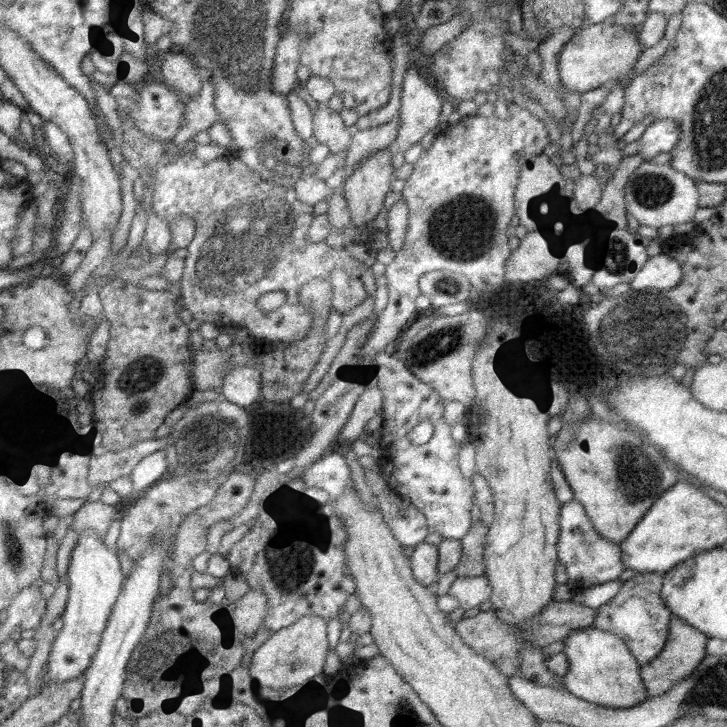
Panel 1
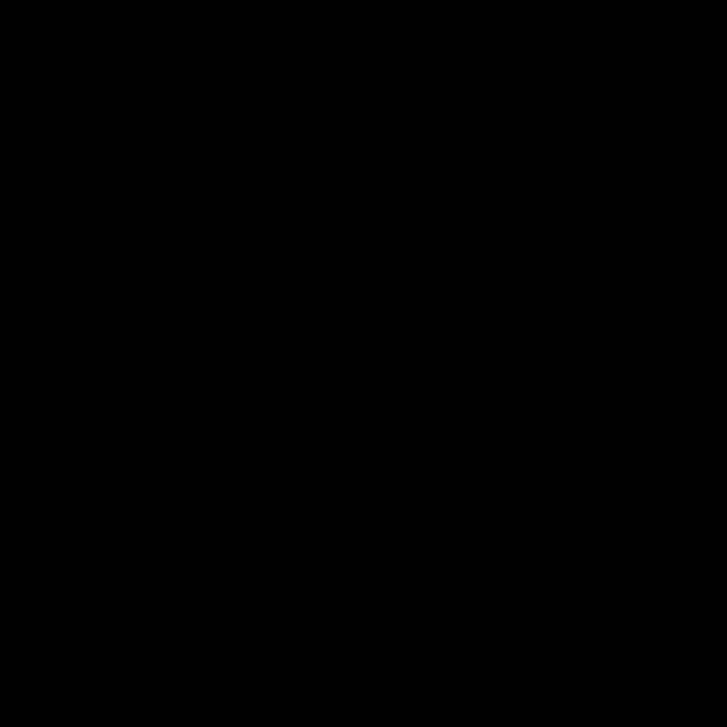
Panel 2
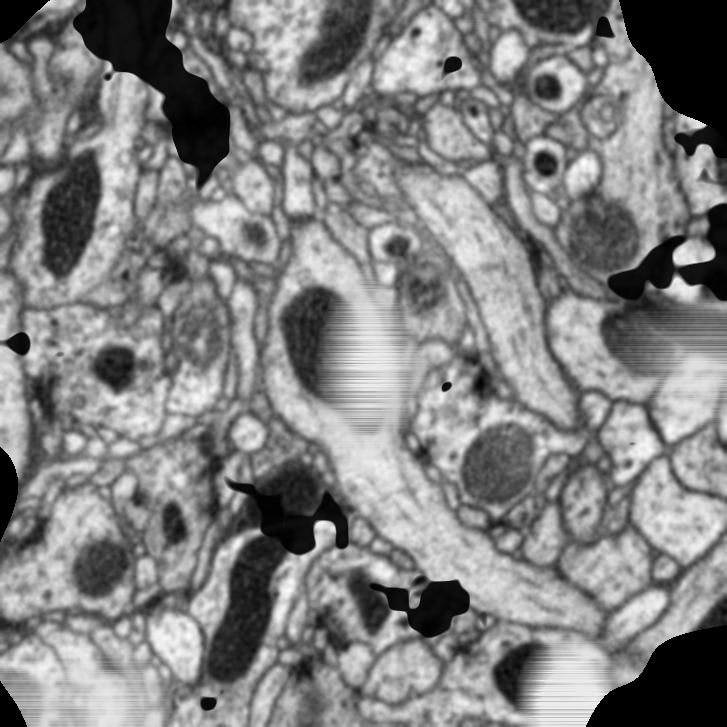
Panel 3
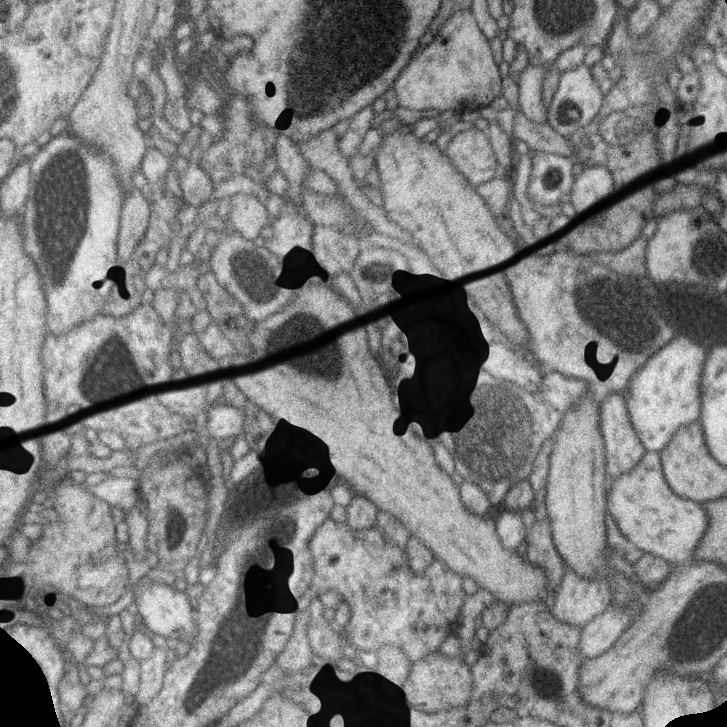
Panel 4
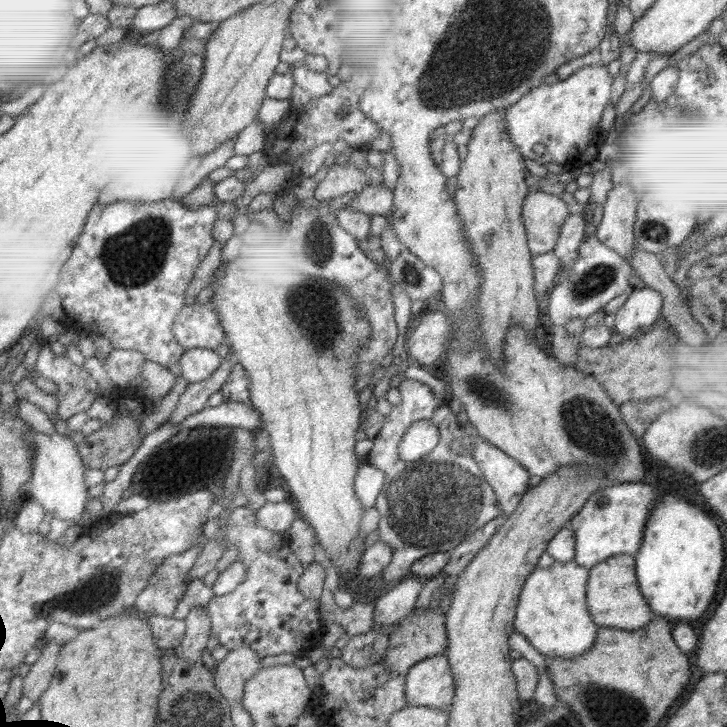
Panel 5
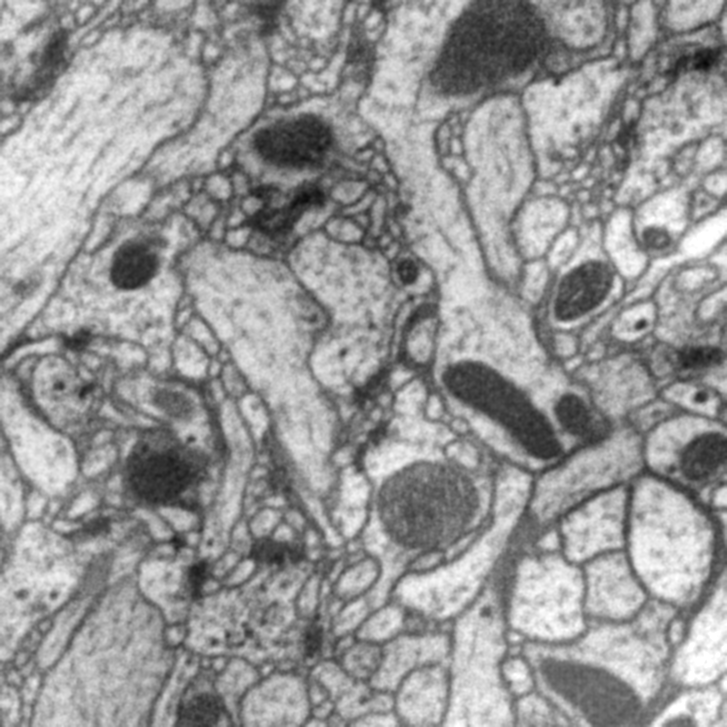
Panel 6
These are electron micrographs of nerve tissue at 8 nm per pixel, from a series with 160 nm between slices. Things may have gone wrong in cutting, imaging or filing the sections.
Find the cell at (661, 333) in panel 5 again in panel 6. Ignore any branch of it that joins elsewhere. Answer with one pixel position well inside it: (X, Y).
(621, 384)

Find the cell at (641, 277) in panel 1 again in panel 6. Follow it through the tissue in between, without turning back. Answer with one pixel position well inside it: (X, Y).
(635, 321)

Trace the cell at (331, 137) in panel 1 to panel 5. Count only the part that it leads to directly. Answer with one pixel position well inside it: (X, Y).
(344, 179)

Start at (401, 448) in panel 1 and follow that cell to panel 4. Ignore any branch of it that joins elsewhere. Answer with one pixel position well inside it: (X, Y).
(490, 436)

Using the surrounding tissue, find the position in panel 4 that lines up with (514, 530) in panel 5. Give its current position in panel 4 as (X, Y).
(569, 437)

